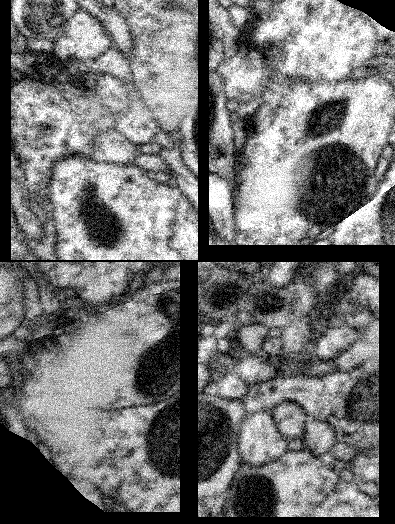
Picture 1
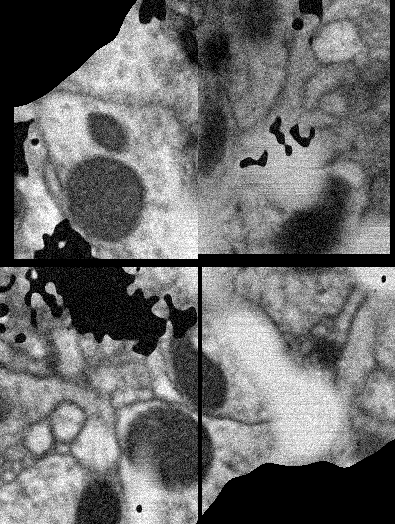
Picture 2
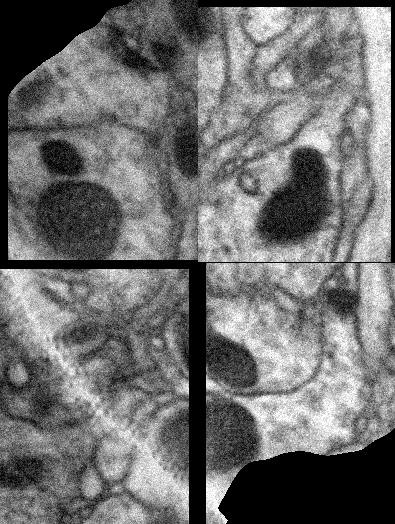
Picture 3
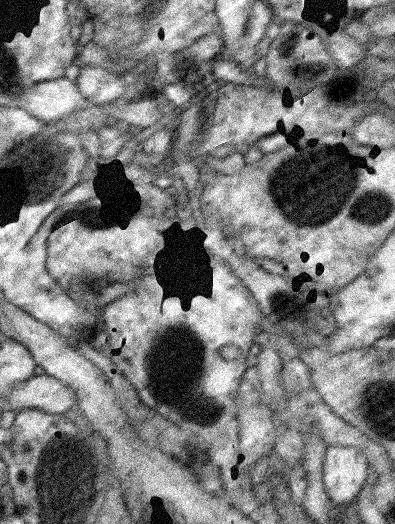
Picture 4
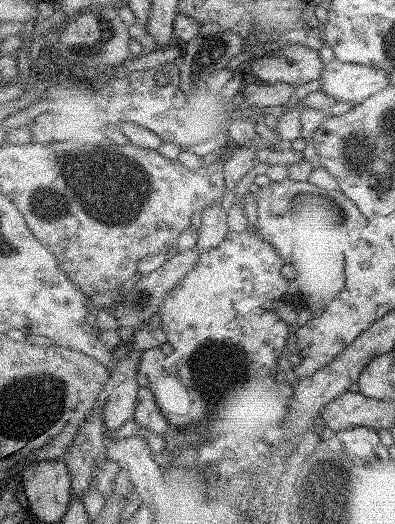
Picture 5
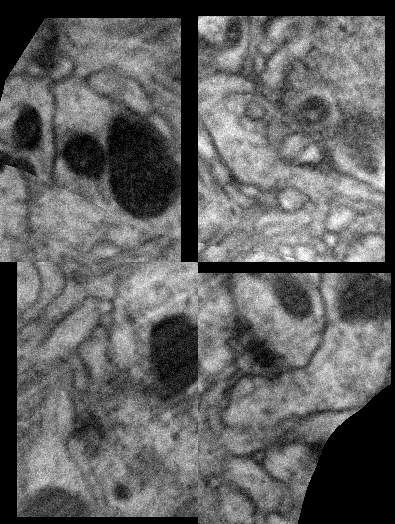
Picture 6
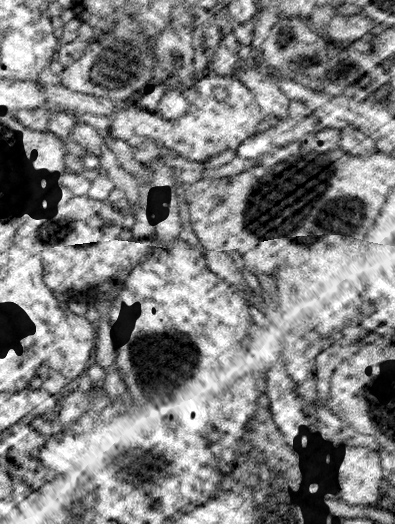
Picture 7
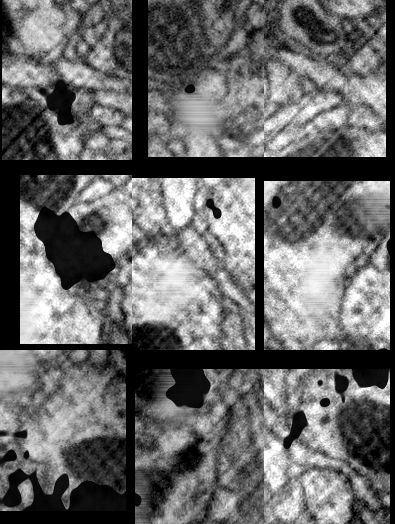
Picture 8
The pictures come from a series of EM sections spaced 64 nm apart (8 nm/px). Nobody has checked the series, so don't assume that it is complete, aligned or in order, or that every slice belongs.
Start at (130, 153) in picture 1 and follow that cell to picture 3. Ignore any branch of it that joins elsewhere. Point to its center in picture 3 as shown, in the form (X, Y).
(279, 125)

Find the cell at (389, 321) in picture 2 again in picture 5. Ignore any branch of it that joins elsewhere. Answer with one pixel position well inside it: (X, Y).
(350, 411)

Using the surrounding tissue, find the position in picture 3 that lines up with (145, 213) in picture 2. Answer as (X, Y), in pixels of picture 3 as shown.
(123, 225)

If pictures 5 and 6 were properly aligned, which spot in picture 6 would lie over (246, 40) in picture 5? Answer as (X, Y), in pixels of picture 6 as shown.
(345, 123)

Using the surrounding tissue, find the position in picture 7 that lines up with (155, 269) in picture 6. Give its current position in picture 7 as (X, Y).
(230, 309)

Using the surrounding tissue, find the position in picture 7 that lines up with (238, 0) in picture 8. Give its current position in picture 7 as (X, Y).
(199, 23)

